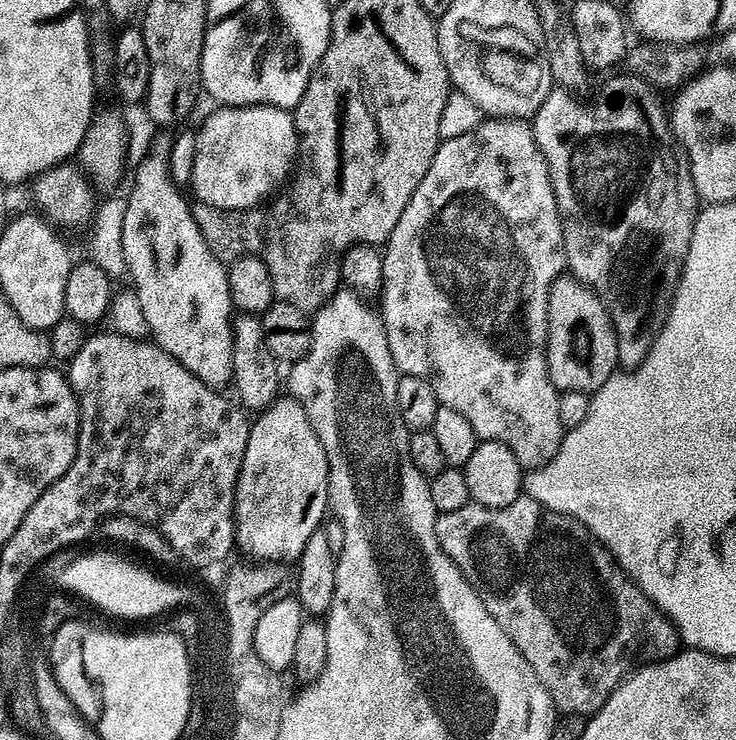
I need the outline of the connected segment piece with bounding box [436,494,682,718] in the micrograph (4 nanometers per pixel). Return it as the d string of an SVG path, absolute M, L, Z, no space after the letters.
M521 494L514 502L510 502L510 506L501 508L487 508L481 504L470 502L466 506L462 506L462 510L439 513L436 517L436 538L442 551L460 567L461 574L468 579L472 589L482 598L486 610L490 610L490 614L494 618L494 622L498 622L498 626L502 626L502 630L506 630L510 642L514 642L514 646L522 654L522 658L526 658L526 662L534 670L538 682L542 682L542 686L550 694L553 706L561 713L585 718L592 716L604 705L606 698L610 698L612 691L623 682L625 676L633 671L634 666L643 665L645 662L666 660L669 656L676 655L681 647L680 633L677 632L671 620L648 601L646 594L642 594L642 590L612 559L608 549L589 536L587 530L571 516L563 516L548 508L543 508L534 498Z

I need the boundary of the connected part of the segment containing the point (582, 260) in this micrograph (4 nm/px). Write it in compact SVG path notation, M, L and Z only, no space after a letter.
M631 74L612 76L604 84L600 97L593 104L583 104L583 99L573 93L565 92L563 88L553 87L546 94L542 106L538 106L535 116L531 117L532 133L538 142L538 150L546 158L546 166L550 174L550 182L554 186L554 198L558 202L560 218L564 221L564 258L566 268L577 280L583 282L595 292L597 298L608 311L610 322L614 326L614 334L618 342L619 367L624 370L637 368L646 358L646 354L656 341L660 327L664 324L664 317L668 315L668 306L672 303L672 293L680 280L680 271L684 269L684 259L690 250L690 238L694 234L694 222L698 211L698 197L692 171L688 165L688 157L683 148L672 135L672 126L666 104L660 101L661 93L640 77Z

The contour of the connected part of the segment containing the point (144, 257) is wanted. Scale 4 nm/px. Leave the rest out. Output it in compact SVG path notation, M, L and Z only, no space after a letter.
M160 134L152 140L152 153L140 160L132 176L132 189L126 199L126 216L122 225L122 247L125 251L127 275L132 278L131 287L142 302L142 314L146 314L146 326L151 339L166 354L186 366L190 374L197 376L206 386L220 390L232 378L232 321L234 309L228 285L228 269L206 246L202 230L192 217L192 204L184 201L181 189L172 180L168 169L168 152L173 137Z

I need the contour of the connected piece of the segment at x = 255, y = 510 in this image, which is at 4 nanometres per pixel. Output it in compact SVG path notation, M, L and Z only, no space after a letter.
M281 395L257 416L260 417L251 421L246 454L236 479L236 497L232 503L236 523L234 544L244 555L241 557L252 562L295 562L300 559L306 542L310 542L310 534L321 527L329 511L326 454L322 442L318 442L318 434L314 434L314 426L306 418L306 410L291 396Z

